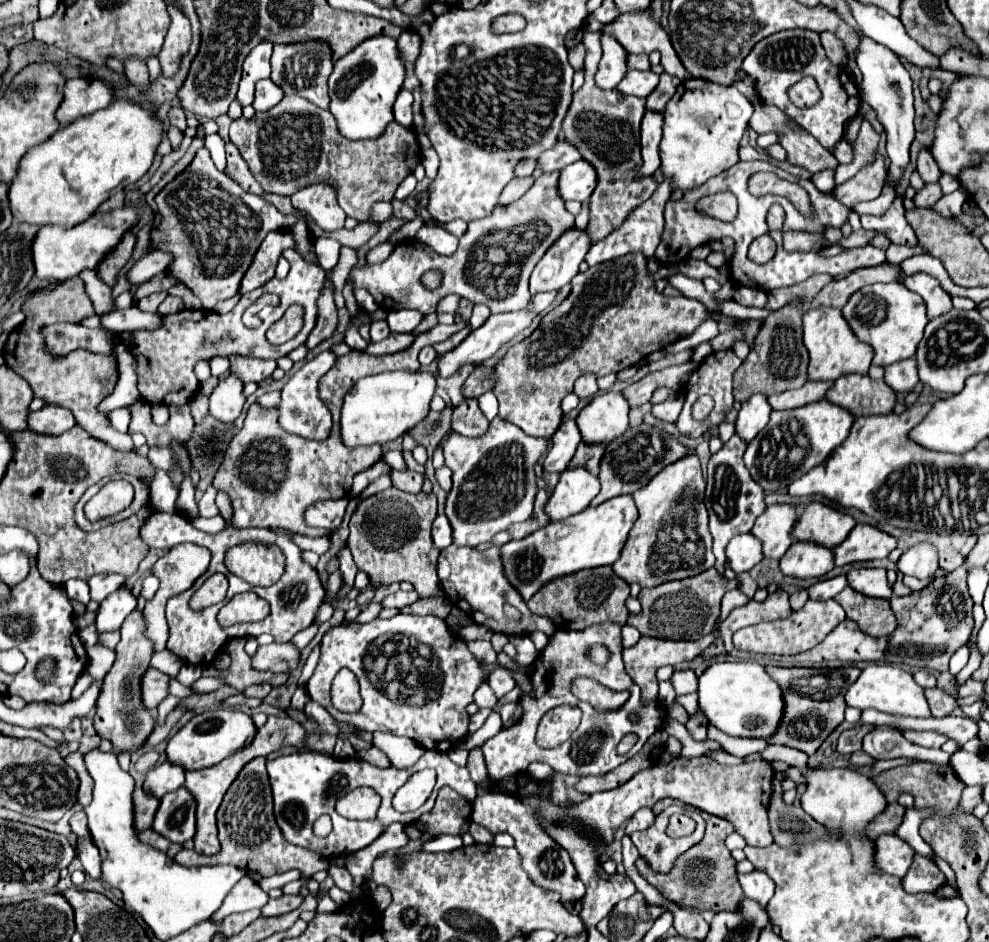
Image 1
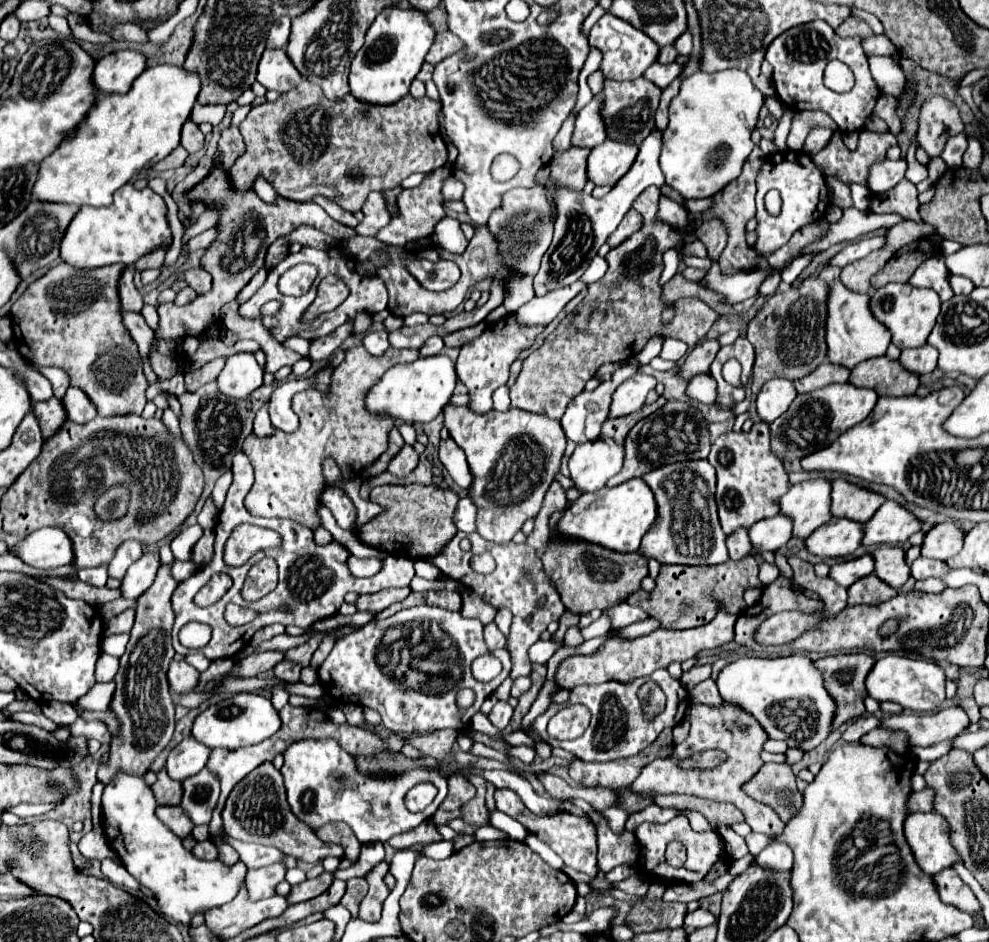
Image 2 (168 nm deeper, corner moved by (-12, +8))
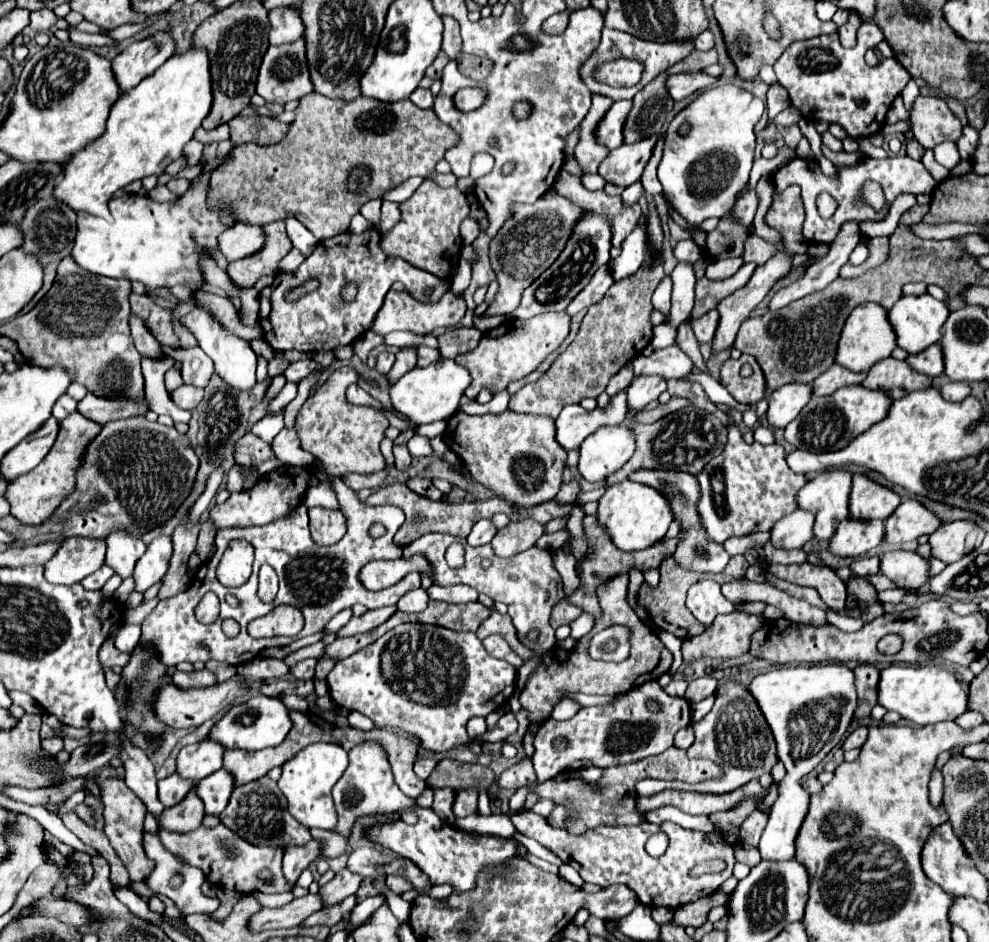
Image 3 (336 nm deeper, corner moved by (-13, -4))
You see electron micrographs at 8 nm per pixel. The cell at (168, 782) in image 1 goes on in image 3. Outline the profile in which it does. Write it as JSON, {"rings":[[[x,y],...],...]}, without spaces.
{"rings":[[[205,739],[195,745],[187,745],[177,755],[177,775],[183,779],[199,781],[221,769],[221,757],[225,749]]]}

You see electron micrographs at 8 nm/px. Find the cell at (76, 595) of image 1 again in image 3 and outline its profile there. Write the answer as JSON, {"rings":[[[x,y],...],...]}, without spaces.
{"rings":[[[103,565],[103,567],[97,569],[95,573],[87,575],[87,577],[81,581],[81,585],[83,585],[87,591],[99,591],[111,575],[113,575],[113,569],[109,569],[107,565]]]}

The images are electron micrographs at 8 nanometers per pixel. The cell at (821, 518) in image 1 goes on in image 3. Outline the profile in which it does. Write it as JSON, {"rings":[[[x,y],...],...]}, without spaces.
{"rings":[[[853,475],[853,487],[849,495],[849,517],[857,521],[885,521],[901,503],[901,497],[893,491],[869,481],[865,475]]]}

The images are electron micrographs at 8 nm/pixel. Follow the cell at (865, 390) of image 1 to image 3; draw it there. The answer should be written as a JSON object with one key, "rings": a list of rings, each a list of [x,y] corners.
{"rings":[[[889,357],[889,359],[875,363],[871,371],[867,373],[867,379],[861,385],[865,389],[883,391],[885,395],[889,395],[895,401],[895,399],[905,397],[911,391],[931,387],[931,379],[927,383],[927,377],[917,371],[911,371],[909,365],[905,365],[905,361],[897,361]]]}

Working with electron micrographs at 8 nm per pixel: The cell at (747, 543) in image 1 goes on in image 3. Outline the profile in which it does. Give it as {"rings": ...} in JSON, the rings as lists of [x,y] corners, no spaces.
{"rings":[[[793,511],[771,529],[771,545],[777,549],[801,549],[813,537],[813,515]]]}

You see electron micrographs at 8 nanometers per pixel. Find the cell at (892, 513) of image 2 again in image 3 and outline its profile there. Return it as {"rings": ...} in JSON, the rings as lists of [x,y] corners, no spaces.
{"rings":[[[907,499],[903,501],[891,517],[885,519],[885,537],[883,541],[889,545],[901,545],[907,541],[915,541],[921,535],[931,535],[941,521],[925,509],[919,501]]]}

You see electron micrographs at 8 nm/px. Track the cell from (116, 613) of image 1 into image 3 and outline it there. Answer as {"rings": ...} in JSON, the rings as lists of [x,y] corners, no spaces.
{"rings":[[[159,537],[151,541],[143,557],[137,561],[133,579],[135,579],[135,591],[145,593],[149,587],[161,581],[169,567],[169,557],[171,557],[171,539],[169,537]]]}

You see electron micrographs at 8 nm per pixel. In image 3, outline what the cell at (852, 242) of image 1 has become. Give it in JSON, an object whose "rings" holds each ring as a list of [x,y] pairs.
{"rings":[[[745,263],[739,267],[739,271],[727,279],[715,279],[715,281],[707,281],[707,277],[697,281],[695,287],[695,307],[691,317],[701,317],[707,311],[715,309],[725,297],[729,297],[731,293],[735,293],[737,289],[745,287],[749,283],[749,277],[753,275],[753,271],[757,269],[755,263]]]}

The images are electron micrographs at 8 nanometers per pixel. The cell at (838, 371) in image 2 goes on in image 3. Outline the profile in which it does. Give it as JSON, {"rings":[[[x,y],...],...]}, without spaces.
{"rings":[[[831,365],[829,371],[825,371],[821,377],[813,381],[813,395],[831,395],[833,391],[847,387],[847,385],[859,385],[867,373],[853,373],[841,365]]]}

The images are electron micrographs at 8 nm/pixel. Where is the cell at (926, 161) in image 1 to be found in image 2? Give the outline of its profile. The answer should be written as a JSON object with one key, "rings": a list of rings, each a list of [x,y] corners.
{"rings":[[[932,95],[920,105],[918,117],[918,143],[930,157],[938,157],[948,137],[964,133],[958,107],[942,95]]]}

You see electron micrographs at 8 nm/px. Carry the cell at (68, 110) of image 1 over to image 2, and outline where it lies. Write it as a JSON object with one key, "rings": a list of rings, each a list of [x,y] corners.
{"rings":[[[124,49],[102,57],[94,69],[94,87],[98,95],[126,93],[134,79],[146,69],[146,57],[138,51]]]}

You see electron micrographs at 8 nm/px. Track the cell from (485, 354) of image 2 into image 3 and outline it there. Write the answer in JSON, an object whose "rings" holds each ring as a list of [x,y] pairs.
{"rings":[[[541,313],[533,319],[507,319],[499,327],[487,331],[477,345],[477,349],[457,357],[455,361],[469,369],[471,385],[465,389],[469,399],[475,399],[481,389],[489,389],[493,395],[507,389],[511,381],[529,375],[549,353],[553,353],[563,339],[569,335],[569,315],[567,313]]]}

